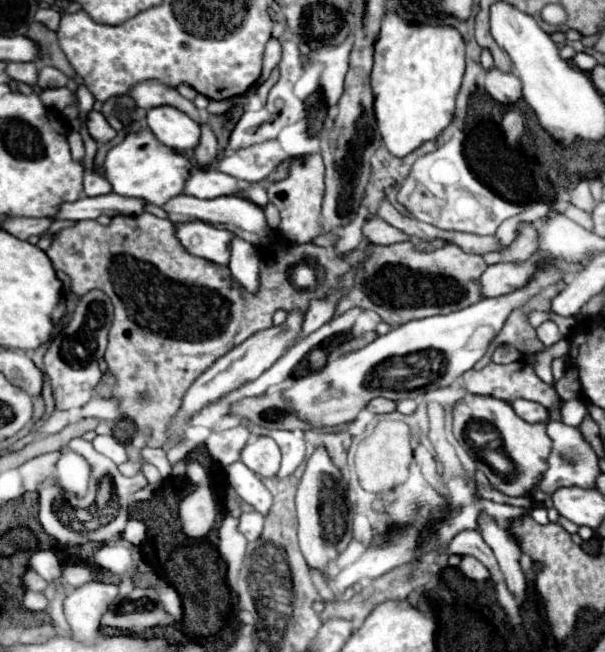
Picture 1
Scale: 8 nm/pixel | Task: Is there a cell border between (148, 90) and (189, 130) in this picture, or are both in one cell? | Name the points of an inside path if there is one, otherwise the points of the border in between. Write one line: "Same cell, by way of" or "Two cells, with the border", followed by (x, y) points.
Two cells, with the border (148, 112), (155, 107), (175, 107), (175, 109), (188, 115), (200, 126)

